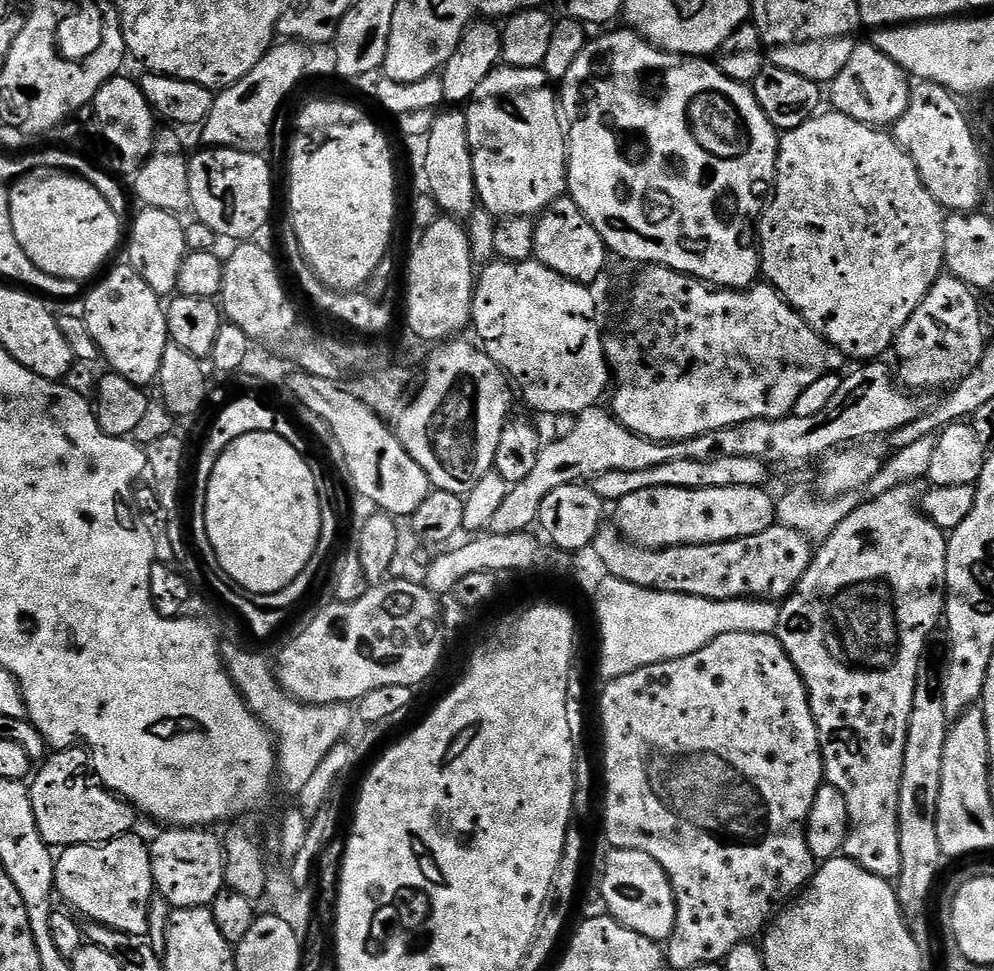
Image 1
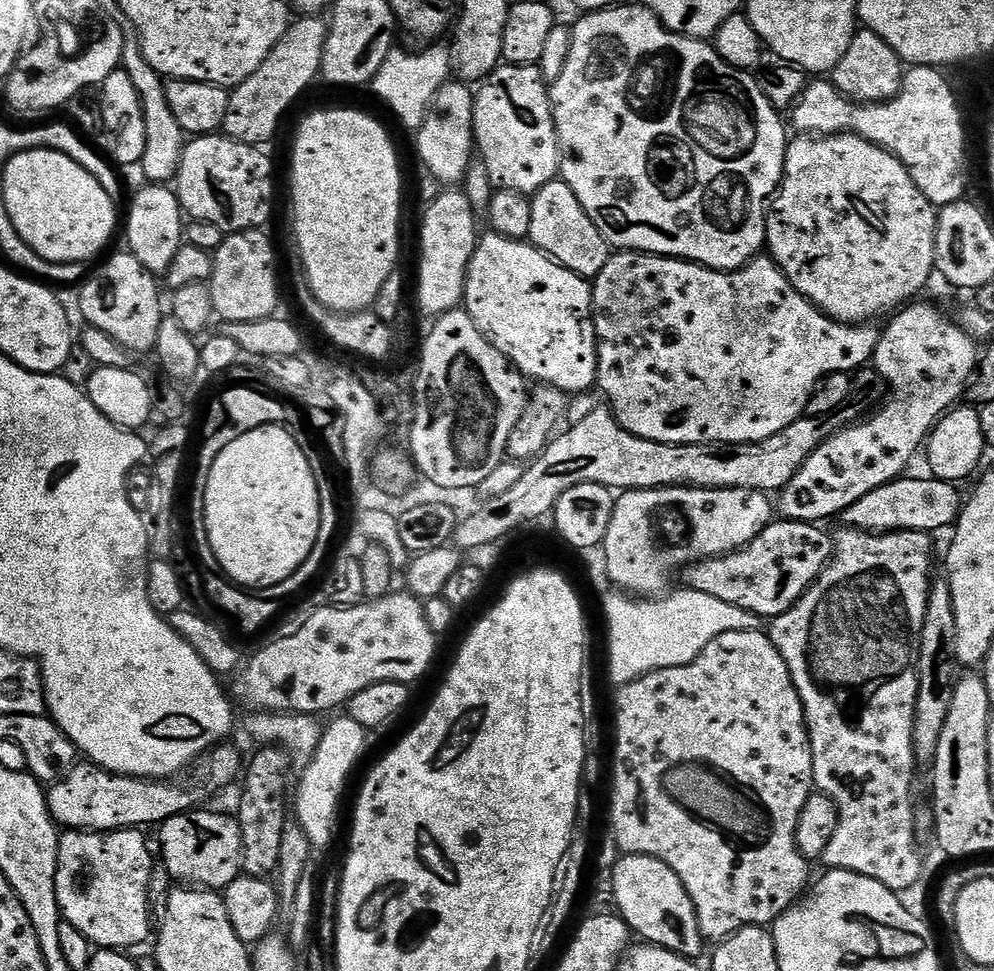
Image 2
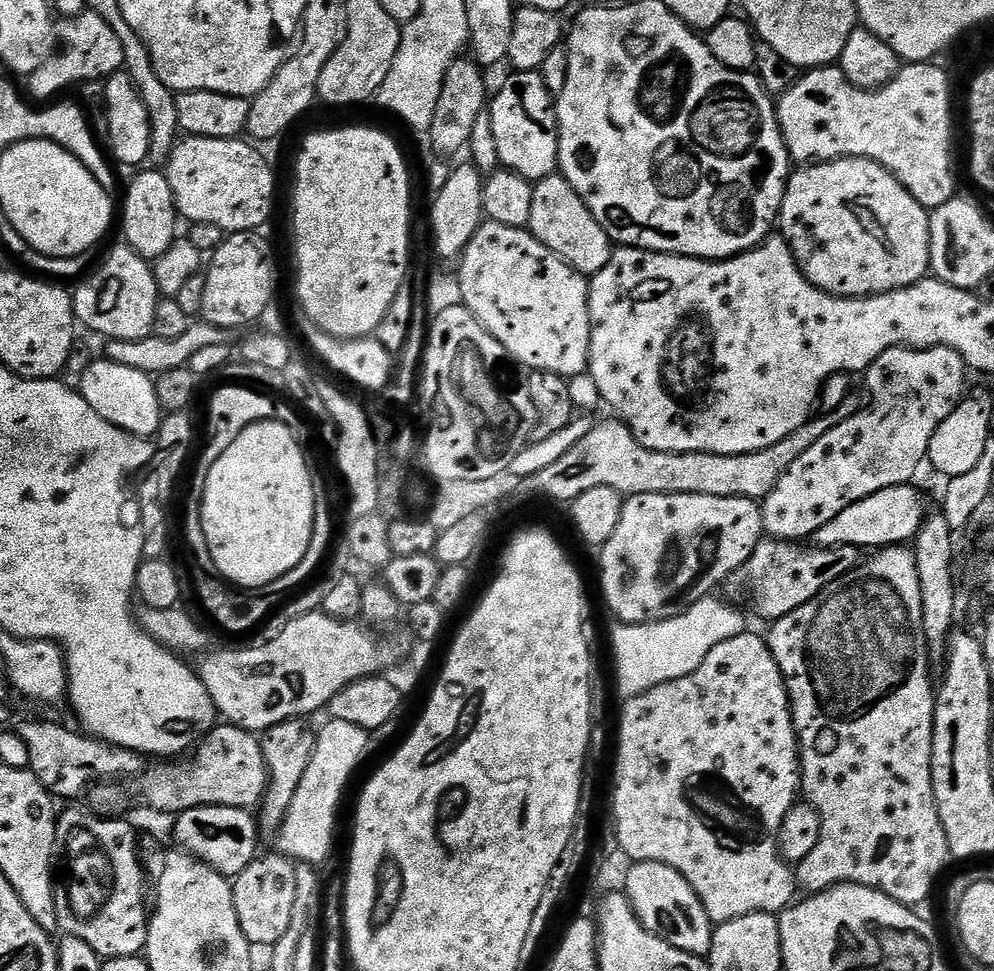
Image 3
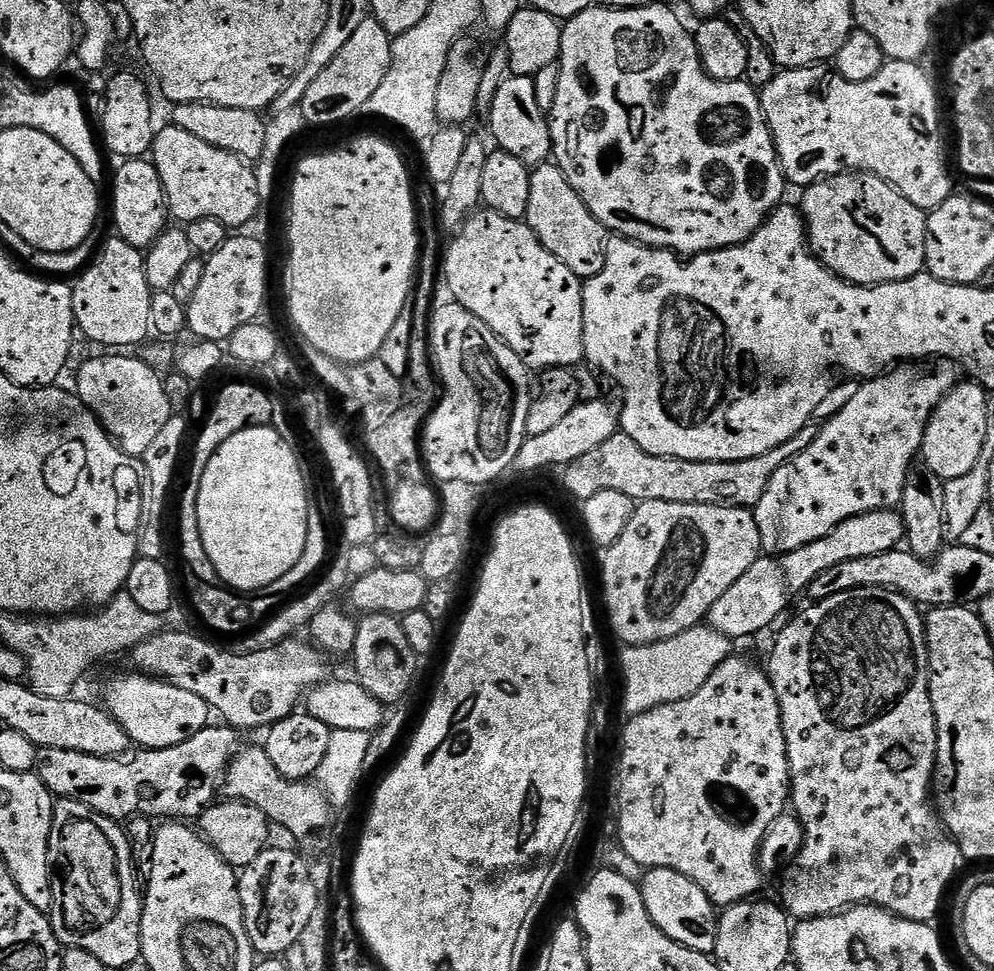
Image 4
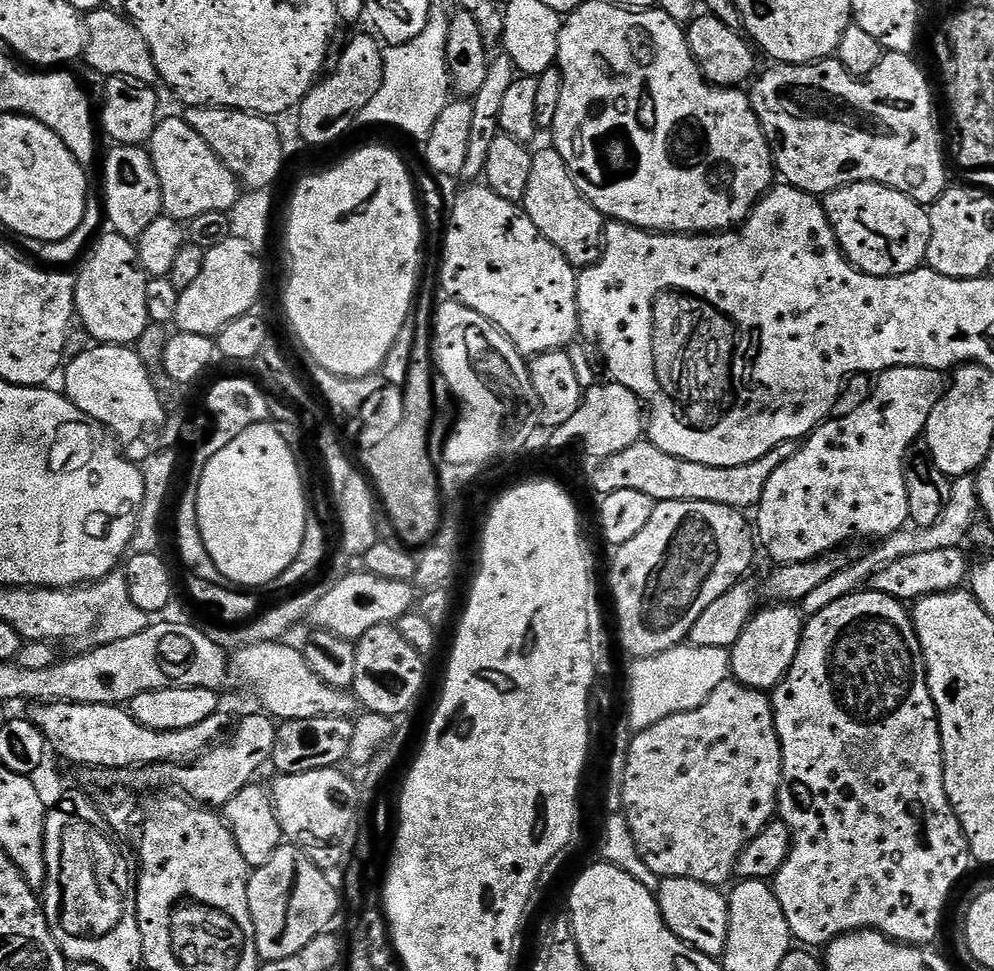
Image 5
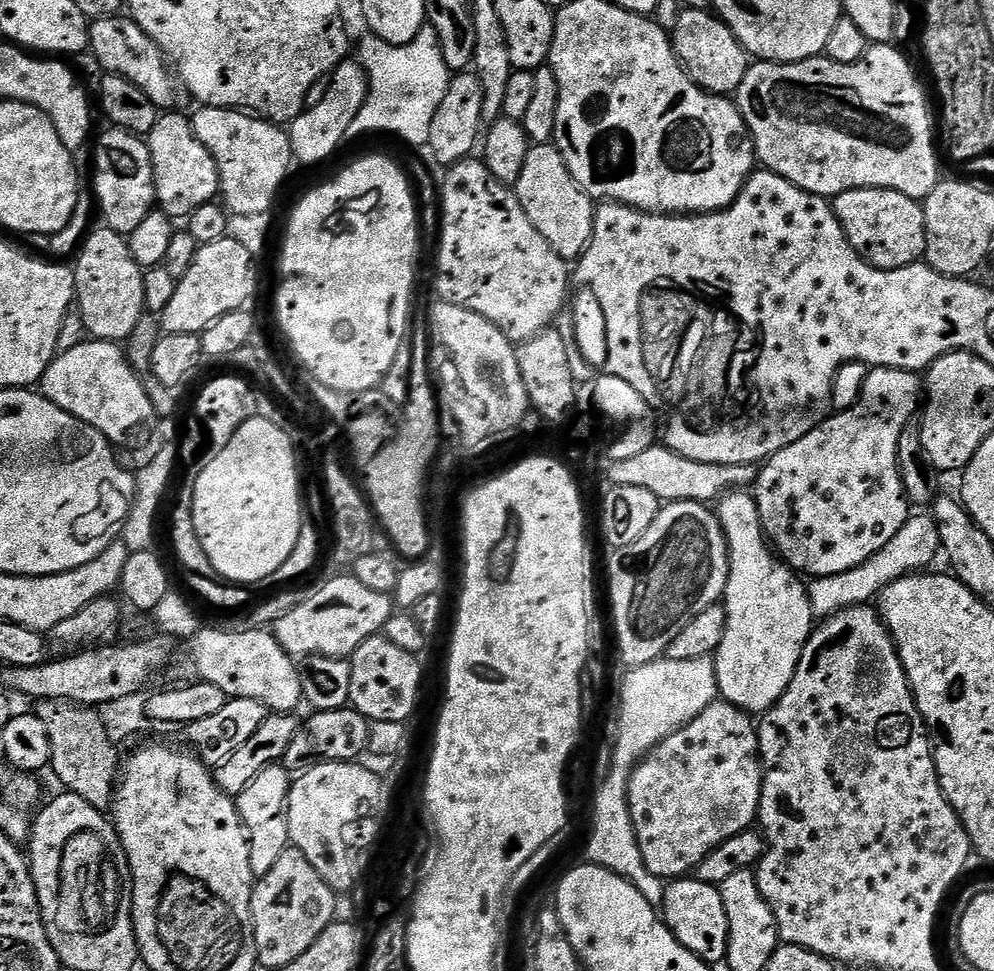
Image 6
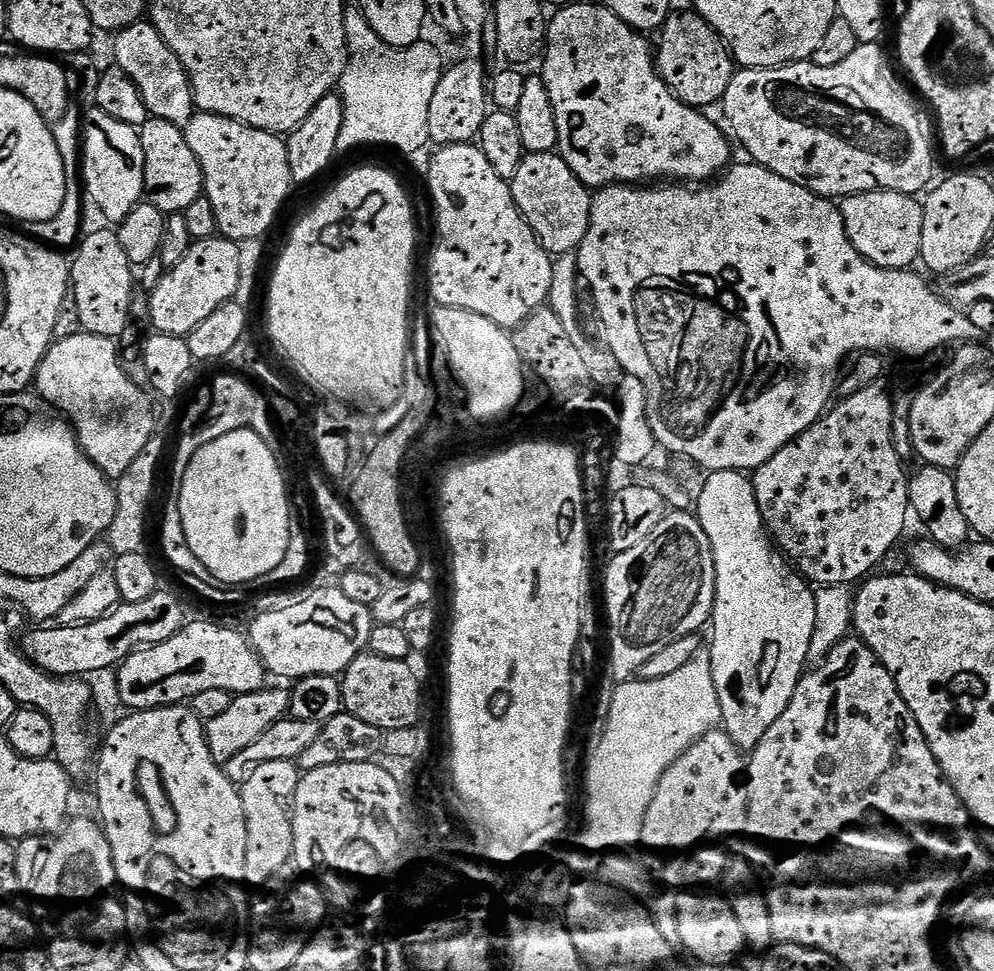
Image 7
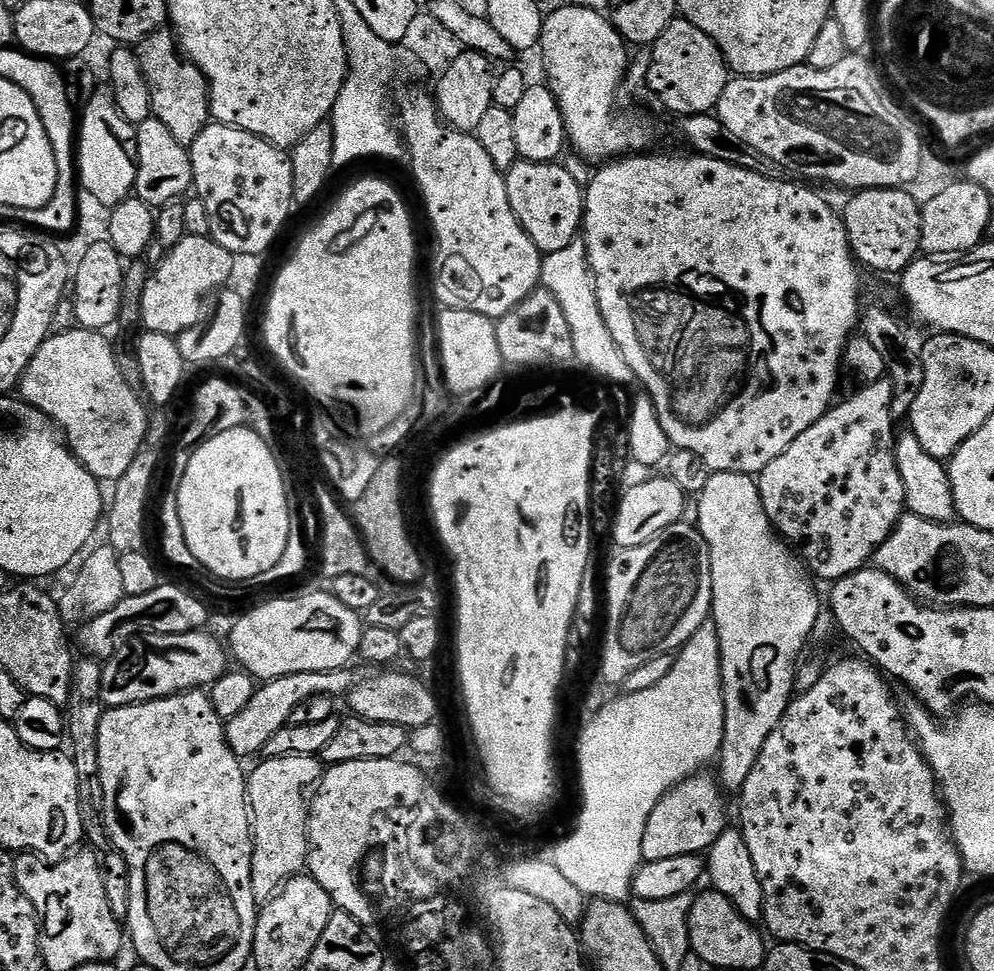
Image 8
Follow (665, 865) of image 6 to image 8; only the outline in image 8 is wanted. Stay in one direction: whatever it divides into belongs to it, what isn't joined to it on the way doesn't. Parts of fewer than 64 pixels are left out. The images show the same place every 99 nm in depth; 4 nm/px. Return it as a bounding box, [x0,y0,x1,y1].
[640,774,729,862]

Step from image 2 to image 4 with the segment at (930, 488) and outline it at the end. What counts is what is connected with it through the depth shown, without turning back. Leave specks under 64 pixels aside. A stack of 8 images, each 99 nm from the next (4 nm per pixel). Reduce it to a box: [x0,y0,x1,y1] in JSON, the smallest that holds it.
[707,508,904,642]

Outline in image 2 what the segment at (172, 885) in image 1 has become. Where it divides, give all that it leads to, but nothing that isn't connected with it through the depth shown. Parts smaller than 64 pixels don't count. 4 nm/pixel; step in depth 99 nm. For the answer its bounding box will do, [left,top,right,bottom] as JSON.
[158,810,242,890]

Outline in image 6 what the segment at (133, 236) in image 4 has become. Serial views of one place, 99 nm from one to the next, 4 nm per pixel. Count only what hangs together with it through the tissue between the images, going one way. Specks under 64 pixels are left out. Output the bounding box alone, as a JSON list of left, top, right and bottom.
[94,126,156,234]

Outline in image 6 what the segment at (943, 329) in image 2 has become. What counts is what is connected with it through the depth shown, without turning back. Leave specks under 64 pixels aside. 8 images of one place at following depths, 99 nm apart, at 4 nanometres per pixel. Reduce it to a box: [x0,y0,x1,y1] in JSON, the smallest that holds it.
[754,367,922,578]

